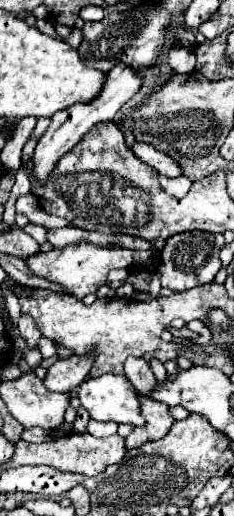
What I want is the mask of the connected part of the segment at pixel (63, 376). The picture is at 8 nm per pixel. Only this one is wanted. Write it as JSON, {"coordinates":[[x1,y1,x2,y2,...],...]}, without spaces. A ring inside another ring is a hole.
{"coordinates":[[71,356,71,358,67,358,67,360,55,362,55,364,47,370,47,376,43,378,43,384,45,384,47,390,51,390,51,392,69,394,69,392,73,392,83,380,87,380,89,370,91,370,91,358]]}

